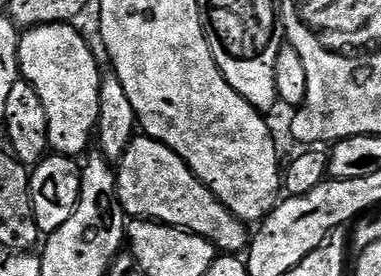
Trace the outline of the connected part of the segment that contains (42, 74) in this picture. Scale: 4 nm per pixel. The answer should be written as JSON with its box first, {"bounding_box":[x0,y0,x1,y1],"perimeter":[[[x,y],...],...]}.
{"bounding_box":[19,22,101,156],"perimeter":[[[67,22],[33,26],[19,39],[19,72],[41,96],[47,117],[47,144],[54,153],[83,156],[97,134],[101,73],[91,46]]]}

